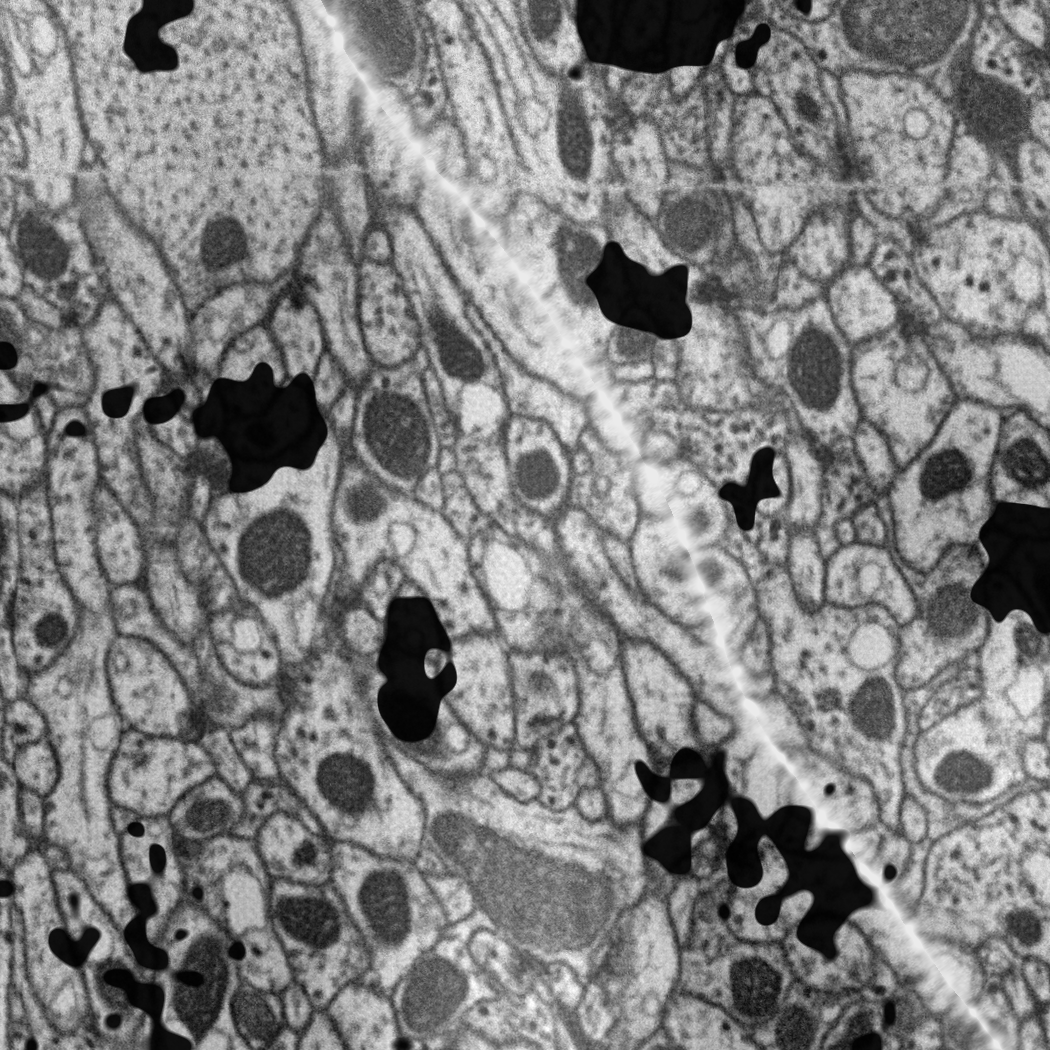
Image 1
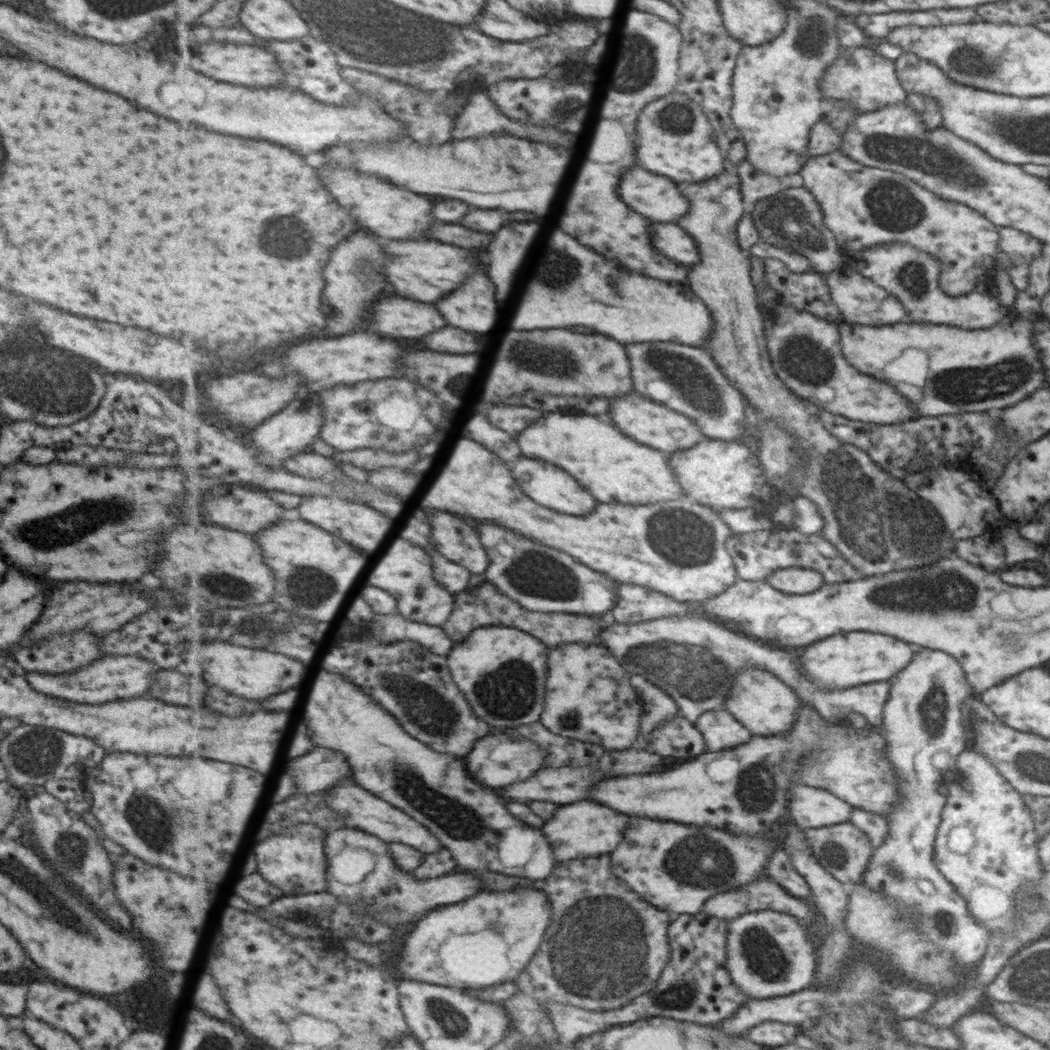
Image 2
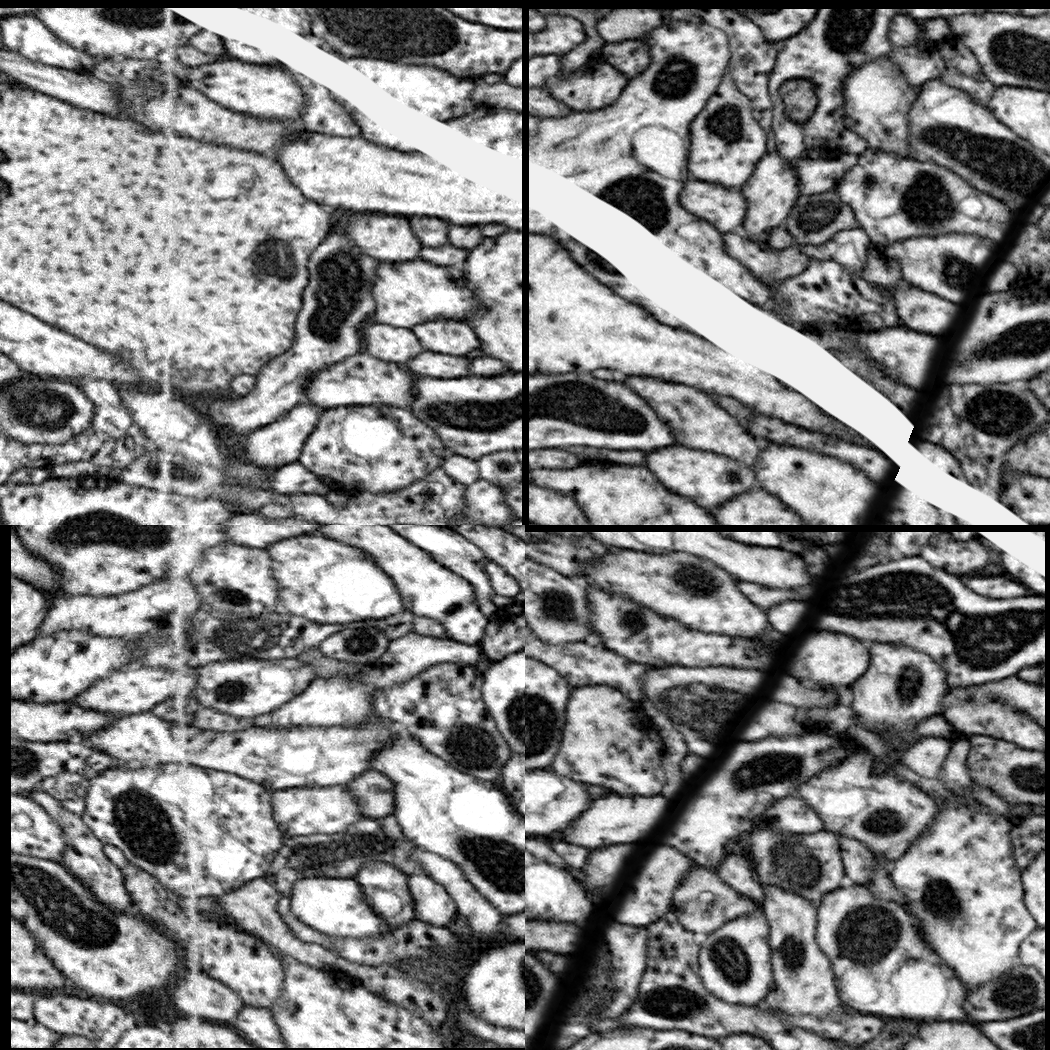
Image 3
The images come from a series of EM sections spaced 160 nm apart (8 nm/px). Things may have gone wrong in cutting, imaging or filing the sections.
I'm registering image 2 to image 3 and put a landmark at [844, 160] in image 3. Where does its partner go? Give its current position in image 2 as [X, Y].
[803, 163]

